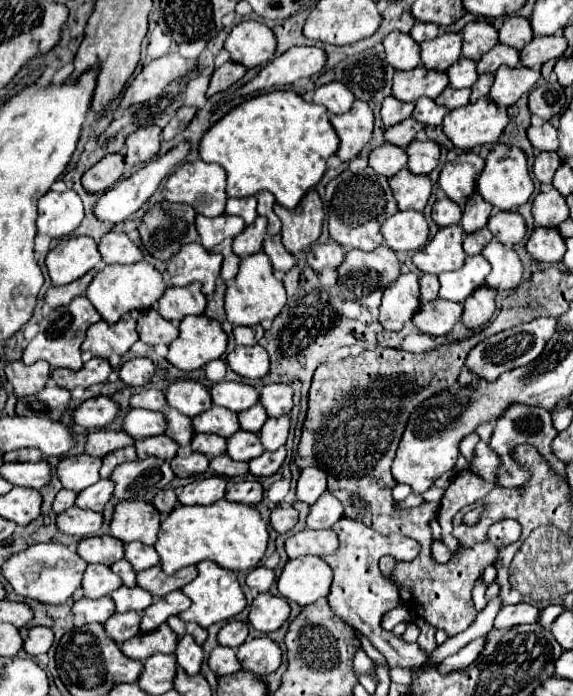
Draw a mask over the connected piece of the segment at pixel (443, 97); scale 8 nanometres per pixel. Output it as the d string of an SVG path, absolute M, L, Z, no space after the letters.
M447 87L437 99L435 103L437 105L445 105L449 111L451 109L457 109L457 107L463 107L469 103L469 95L471 95L471 89L451 89Z

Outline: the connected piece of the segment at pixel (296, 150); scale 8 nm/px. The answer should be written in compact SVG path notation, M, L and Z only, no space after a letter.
M271 91L243 101L219 119L201 139L199 153L205 163L217 163L227 171L229 197L271 191L279 205L295 209L305 193L323 179L327 159L335 155L337 147L339 137L323 105L307 103L295 91Z

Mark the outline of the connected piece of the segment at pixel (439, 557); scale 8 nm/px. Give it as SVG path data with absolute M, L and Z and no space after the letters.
M433 541L431 551L433 551L433 559L439 561L439 563L447 563L451 559L451 551L443 543L439 543L439 541Z

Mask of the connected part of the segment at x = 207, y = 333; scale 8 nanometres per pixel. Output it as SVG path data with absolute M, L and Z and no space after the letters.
M205 315L185 317L179 325L179 337L169 345L167 361L183 371L205 367L213 359L221 359L227 351L227 335L219 321Z

